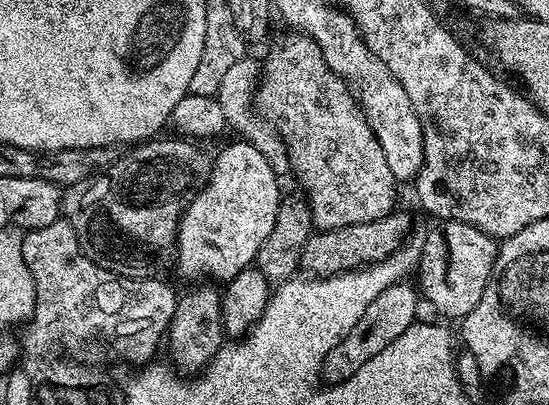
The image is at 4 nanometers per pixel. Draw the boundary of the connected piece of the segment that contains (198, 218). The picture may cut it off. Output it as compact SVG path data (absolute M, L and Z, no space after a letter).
M242 139L226 146L222 151L215 152L212 175L208 184L196 194L194 201L184 210L180 218L180 233L176 241L174 267L188 281L204 281L209 275L212 279L227 281L238 275L242 269L251 266L256 253L266 241L267 234L274 227L282 198L282 190L278 187L276 173L267 157L257 144Z

